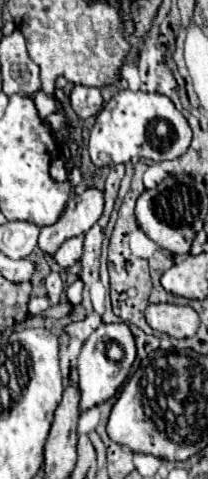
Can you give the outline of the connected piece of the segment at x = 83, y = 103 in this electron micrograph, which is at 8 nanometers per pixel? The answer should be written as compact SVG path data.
M75 85L71 95L71 107L77 113L79 119L87 119L93 117L101 111L103 107L103 99L101 99L101 91L97 87L85 87L85 85Z

